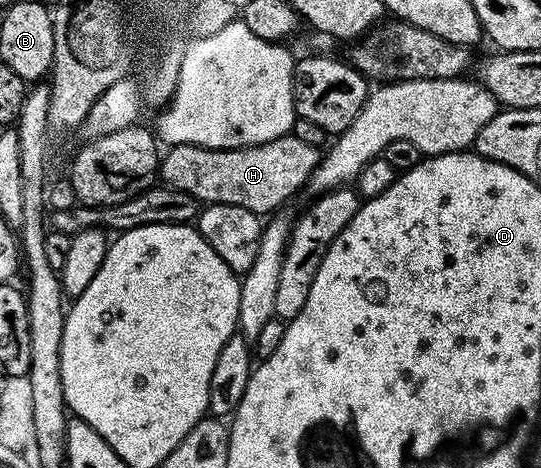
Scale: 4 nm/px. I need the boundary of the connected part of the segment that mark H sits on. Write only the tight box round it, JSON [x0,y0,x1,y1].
[159,134,323,210]

